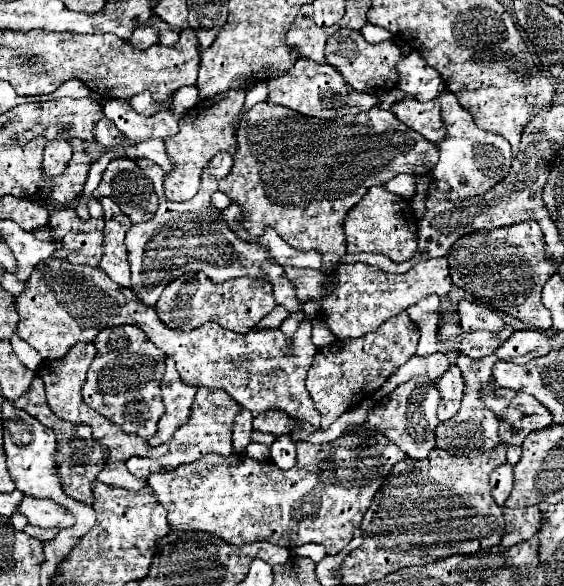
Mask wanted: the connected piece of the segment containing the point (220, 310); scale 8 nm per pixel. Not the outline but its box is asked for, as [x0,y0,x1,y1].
[155,274,275,334]

